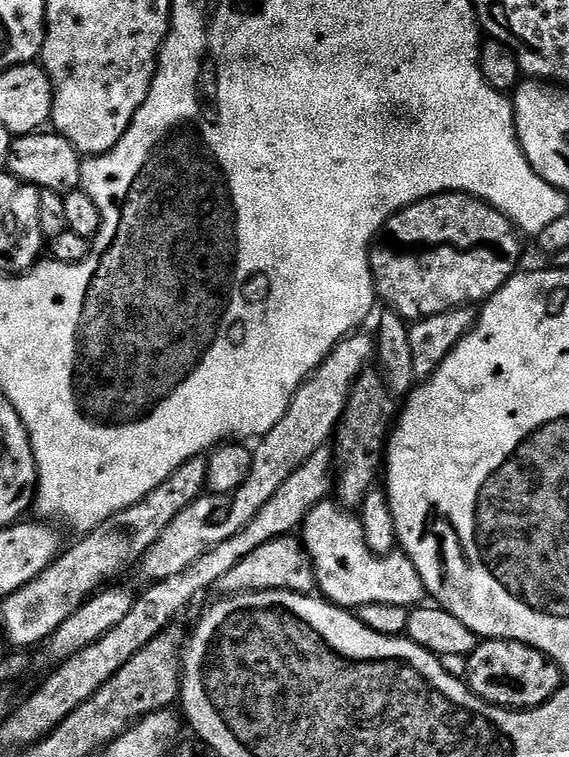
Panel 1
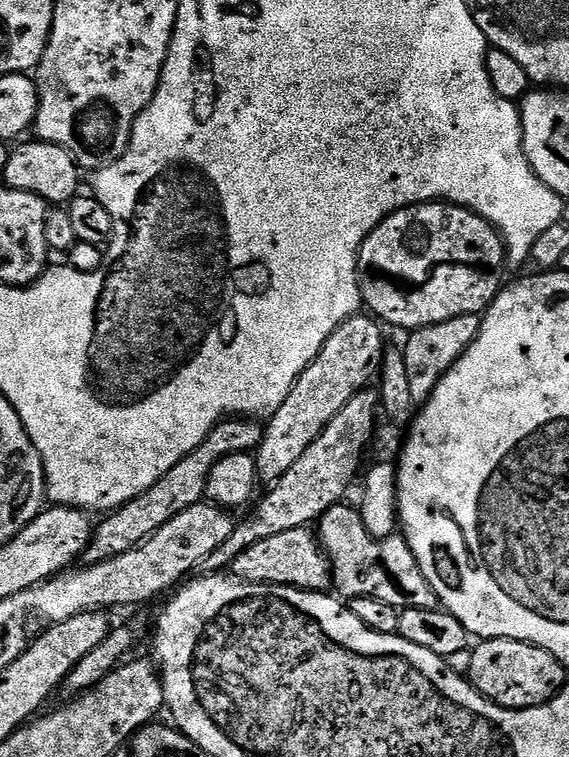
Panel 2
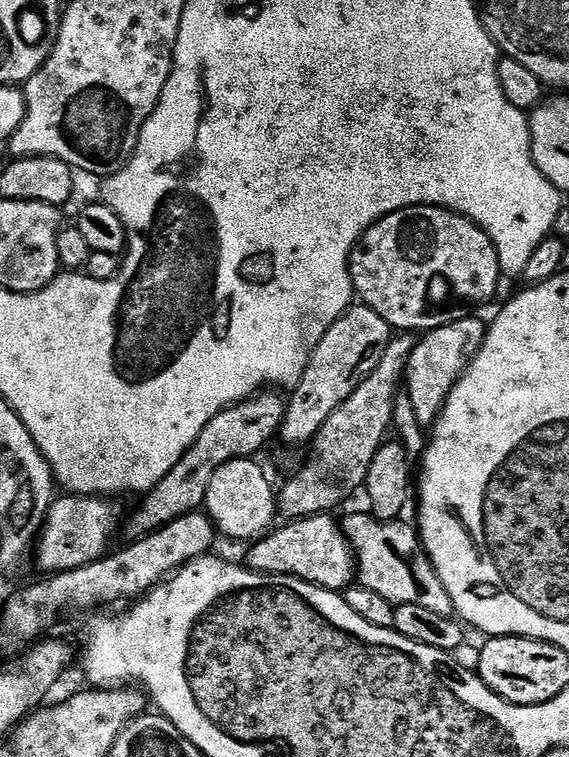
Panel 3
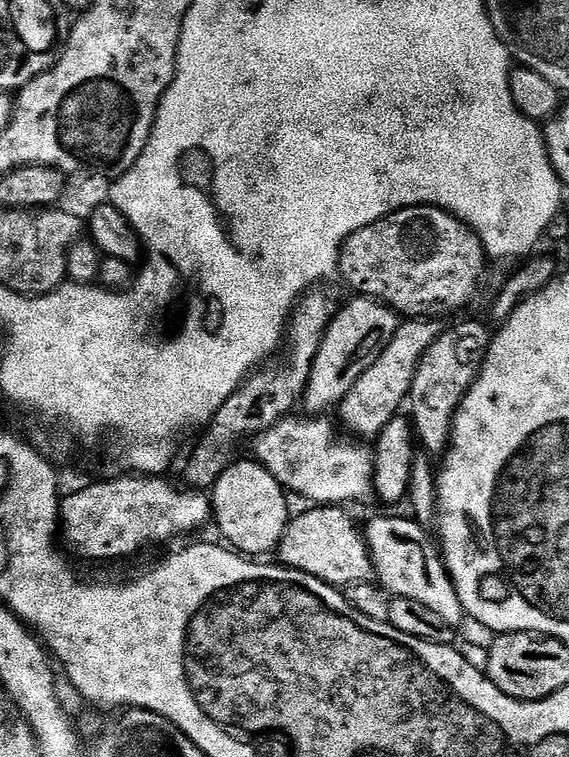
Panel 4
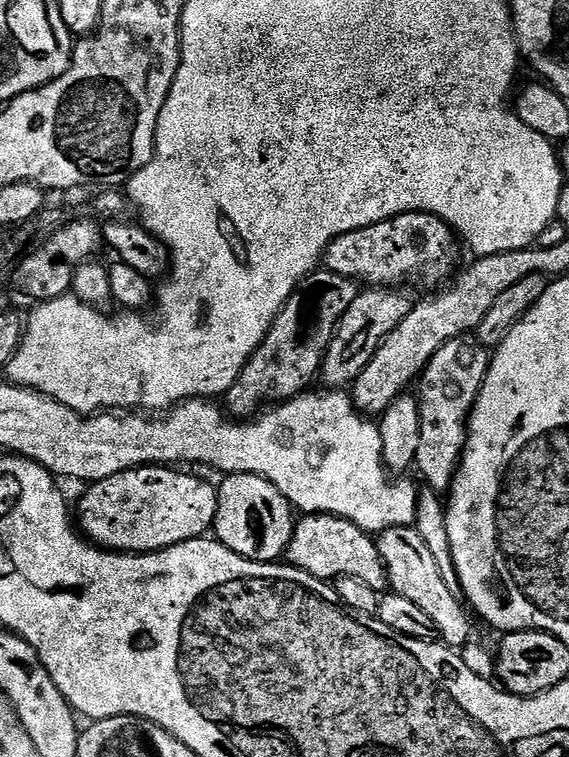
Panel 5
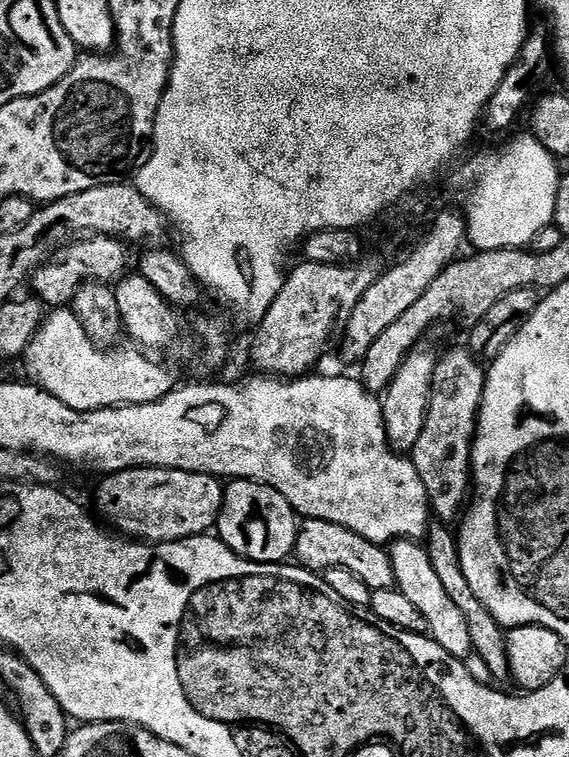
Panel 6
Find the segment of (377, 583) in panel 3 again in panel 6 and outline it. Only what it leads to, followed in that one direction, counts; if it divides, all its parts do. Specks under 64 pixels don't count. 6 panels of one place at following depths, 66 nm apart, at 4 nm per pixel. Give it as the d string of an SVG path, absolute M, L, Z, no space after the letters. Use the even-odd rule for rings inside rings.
M397 540L391 545L390 555L396 588L402 594L406 594L406 598L410 598L414 606L418 606L422 618L426 618L428 623L431 639L436 640L438 646L442 646L442 650L446 650L452 656L463 658L469 655L472 652L472 643L470 630L466 630L466 618L462 618L458 606L454 606L454 602L450 602L450 597L446 595L446 589L442 587L437 571L431 566L427 547L415 540Z

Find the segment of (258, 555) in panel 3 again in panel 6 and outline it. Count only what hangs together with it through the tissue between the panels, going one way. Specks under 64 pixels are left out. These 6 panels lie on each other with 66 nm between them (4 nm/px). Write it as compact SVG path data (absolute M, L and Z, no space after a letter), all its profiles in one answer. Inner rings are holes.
M305 519L296 534L294 560L299 567L317 574L324 573L328 568L350 570L350 574L358 574L358 578L362 578L362 582L366 582L366 586L373 592L396 588L389 549L379 544L371 544L366 538L354 534L354 530L338 526L334 522Z

